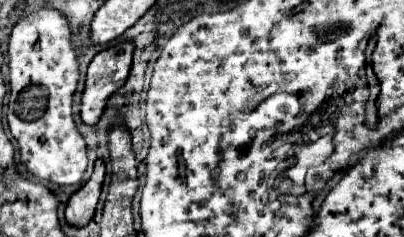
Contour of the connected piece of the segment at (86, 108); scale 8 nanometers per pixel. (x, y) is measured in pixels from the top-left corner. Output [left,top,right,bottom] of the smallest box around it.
[81,42,133,126]

